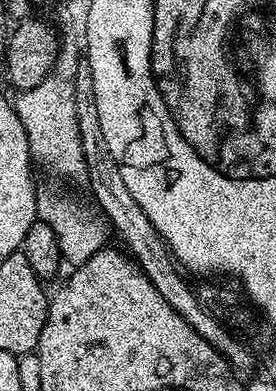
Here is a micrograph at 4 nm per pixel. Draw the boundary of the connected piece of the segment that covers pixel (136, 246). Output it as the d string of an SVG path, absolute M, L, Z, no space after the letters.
M82 56L75 72L75 107L78 115L79 134L82 136L82 150L85 167L85 179L88 178L88 186L93 198L96 200L95 207L105 217L111 229L120 233L125 249L135 260L140 270L151 281L154 288L161 293L162 298L170 308L174 309L208 344L215 348L233 369L253 365L254 356L250 350L205 309L197 297L192 284L188 284L177 272L180 273L177 263L171 257L171 251L165 245L159 232L151 224L149 217L139 207L138 202L127 190L123 183L122 172L106 145L106 138L102 135L102 126L99 123L98 104L94 93L94 76L90 62L86 56Z

